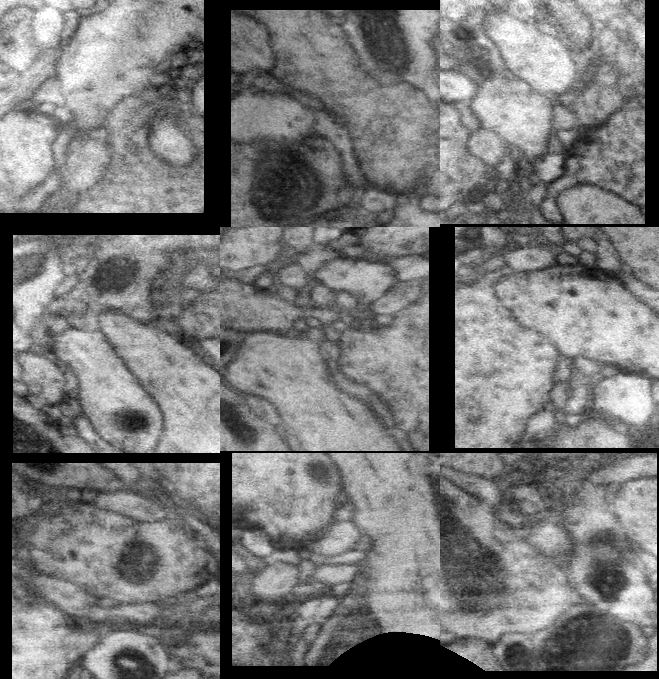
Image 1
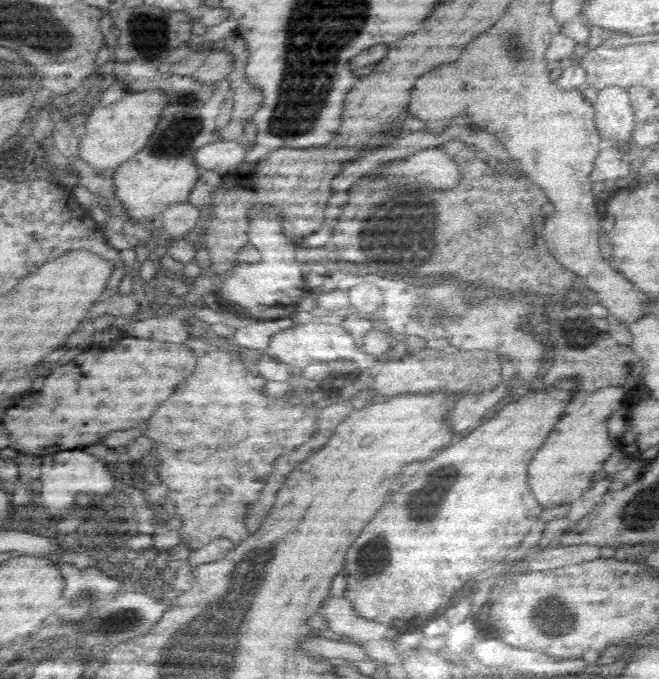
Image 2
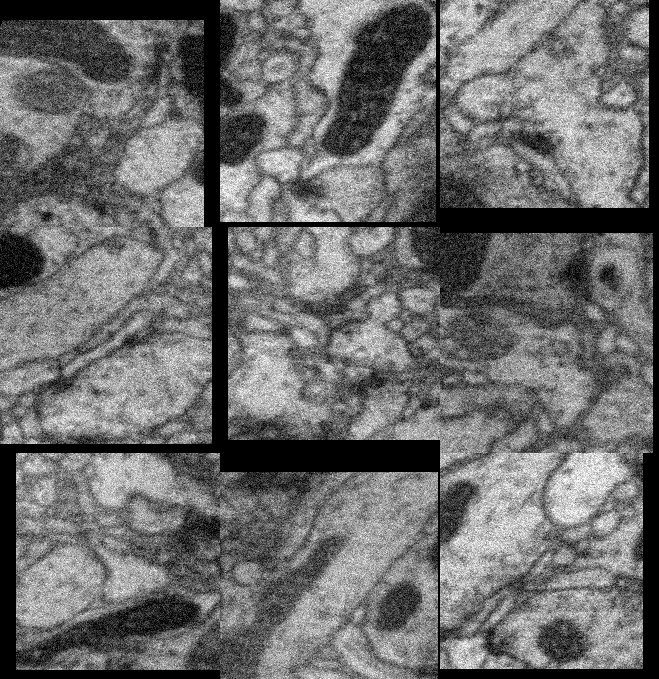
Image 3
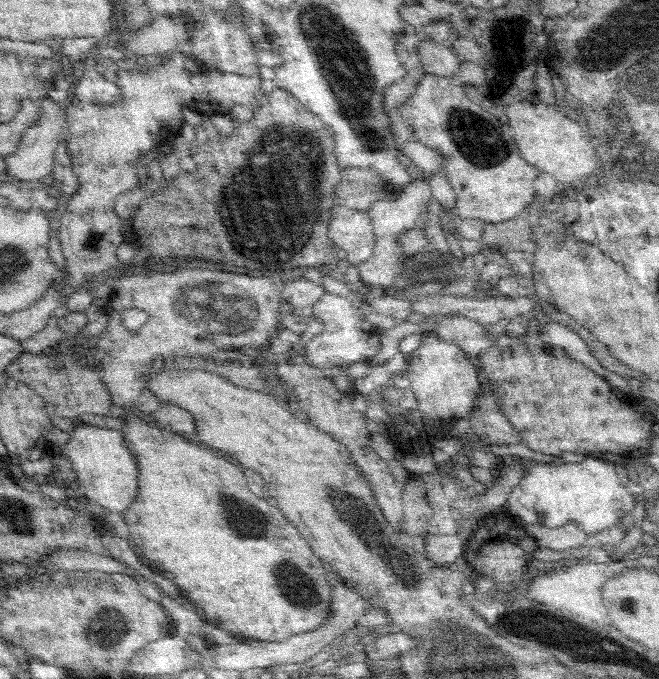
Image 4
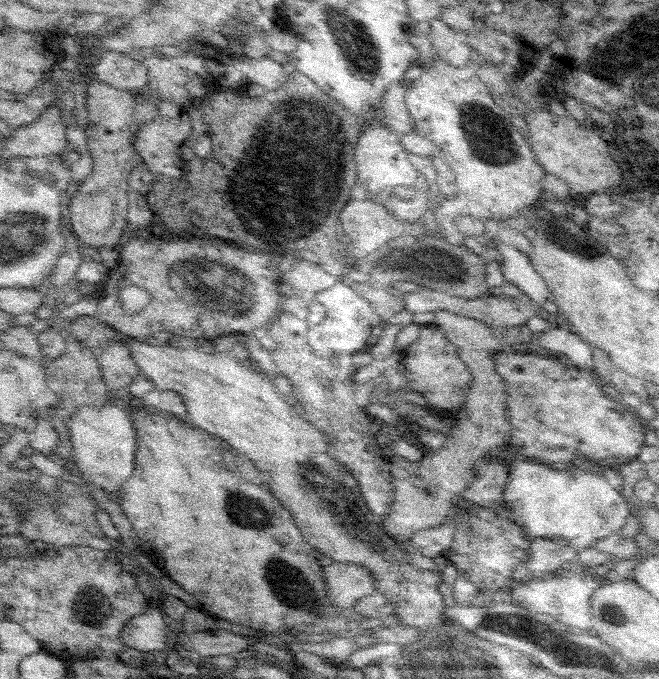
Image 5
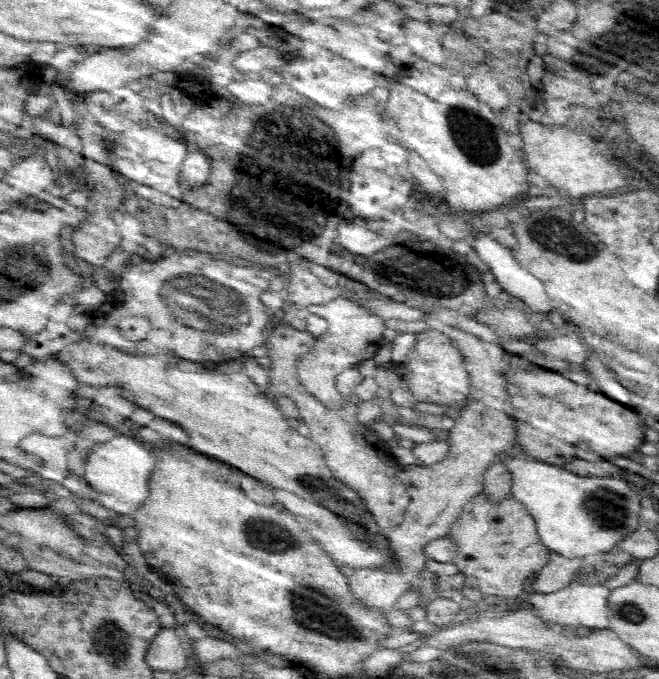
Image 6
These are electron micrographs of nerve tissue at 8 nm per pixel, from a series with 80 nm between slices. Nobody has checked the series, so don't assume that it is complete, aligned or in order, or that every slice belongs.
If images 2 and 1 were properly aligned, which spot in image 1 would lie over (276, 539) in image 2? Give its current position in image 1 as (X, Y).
(416, 462)

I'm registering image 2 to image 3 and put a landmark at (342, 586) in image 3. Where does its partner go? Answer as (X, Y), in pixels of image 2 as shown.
(313, 554)

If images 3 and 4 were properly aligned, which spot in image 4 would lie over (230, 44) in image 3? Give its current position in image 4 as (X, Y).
(490, 44)

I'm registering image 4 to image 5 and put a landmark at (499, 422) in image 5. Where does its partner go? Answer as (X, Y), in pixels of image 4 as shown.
(504, 424)

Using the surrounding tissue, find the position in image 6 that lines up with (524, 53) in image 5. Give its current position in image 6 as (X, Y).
(507, 54)

